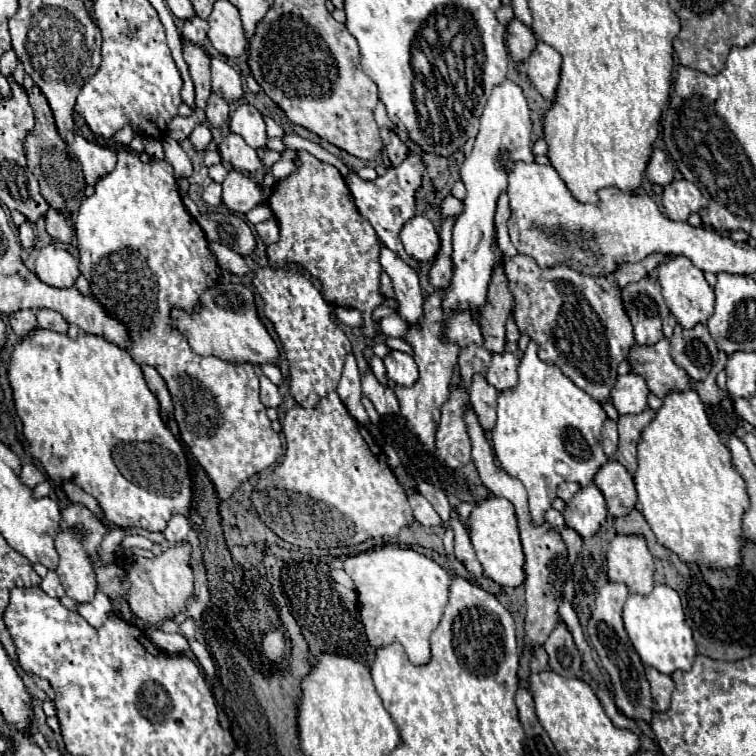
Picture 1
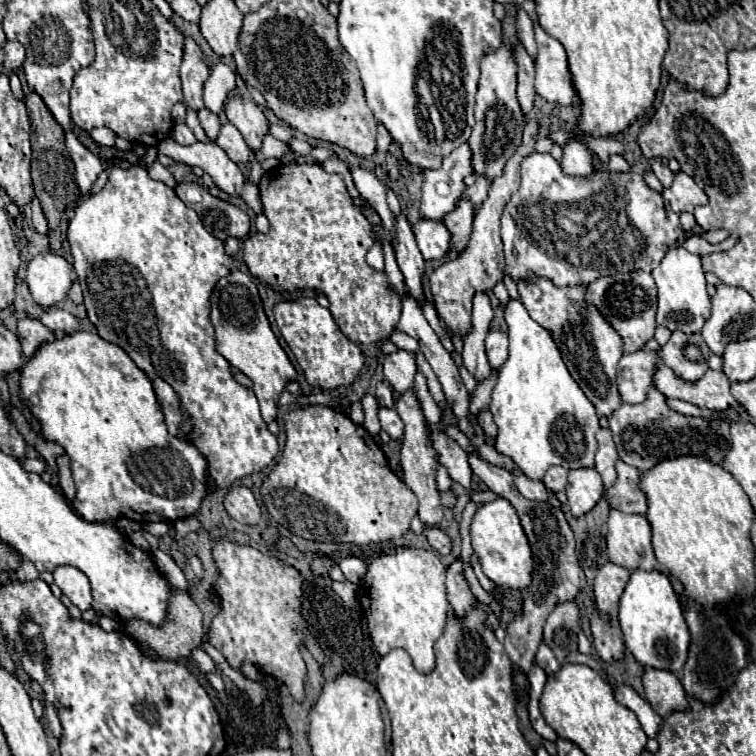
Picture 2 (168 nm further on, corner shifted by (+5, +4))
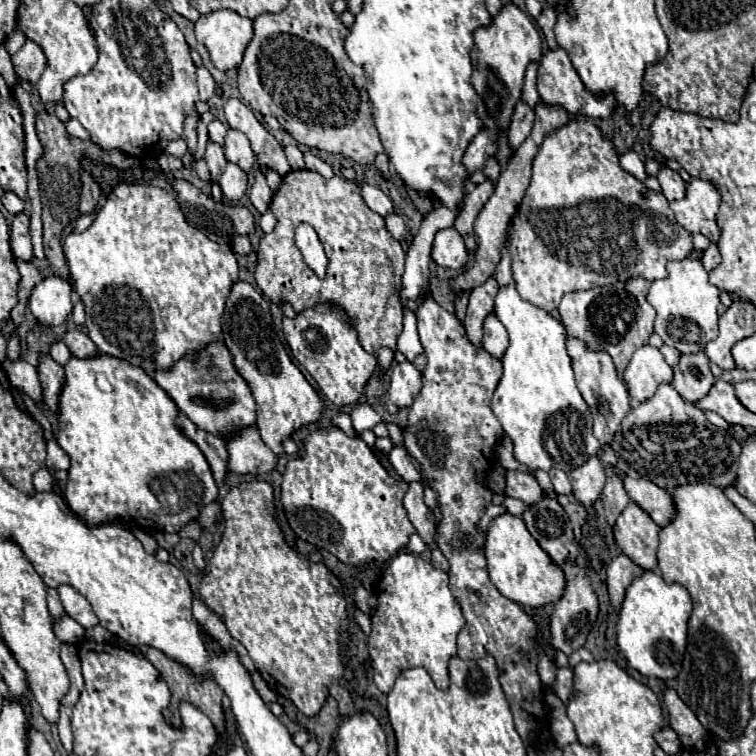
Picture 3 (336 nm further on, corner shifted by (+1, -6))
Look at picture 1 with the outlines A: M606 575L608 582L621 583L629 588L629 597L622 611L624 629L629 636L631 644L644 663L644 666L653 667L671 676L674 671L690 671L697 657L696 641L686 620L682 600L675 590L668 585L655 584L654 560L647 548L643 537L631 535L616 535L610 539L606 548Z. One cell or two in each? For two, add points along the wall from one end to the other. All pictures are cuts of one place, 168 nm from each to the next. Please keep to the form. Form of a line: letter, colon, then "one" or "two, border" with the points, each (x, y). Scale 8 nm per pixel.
A: two, border (655, 584), (647, 594), (630, 593)

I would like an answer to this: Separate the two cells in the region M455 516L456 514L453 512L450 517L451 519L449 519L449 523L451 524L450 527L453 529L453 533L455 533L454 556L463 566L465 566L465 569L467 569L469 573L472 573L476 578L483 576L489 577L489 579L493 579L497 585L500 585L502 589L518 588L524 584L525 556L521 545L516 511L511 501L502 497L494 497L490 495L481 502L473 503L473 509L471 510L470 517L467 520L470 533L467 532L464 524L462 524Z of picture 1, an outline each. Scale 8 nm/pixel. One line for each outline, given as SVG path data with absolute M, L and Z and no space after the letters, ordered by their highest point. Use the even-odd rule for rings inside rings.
M490 495L481 502L473 503L467 523L470 529L470 541L473 544L476 559L483 566L484 577L493 579L502 589L518 588L524 584L525 556L516 511L511 501Z
M455 512L452 513L452 516L449 519L451 524L451 529L453 529L454 534L454 556L461 562L465 569L472 573L474 577L479 578L483 577L483 566L476 559L476 554L474 553L473 544L470 541L469 533L467 532L464 524L455 517Z

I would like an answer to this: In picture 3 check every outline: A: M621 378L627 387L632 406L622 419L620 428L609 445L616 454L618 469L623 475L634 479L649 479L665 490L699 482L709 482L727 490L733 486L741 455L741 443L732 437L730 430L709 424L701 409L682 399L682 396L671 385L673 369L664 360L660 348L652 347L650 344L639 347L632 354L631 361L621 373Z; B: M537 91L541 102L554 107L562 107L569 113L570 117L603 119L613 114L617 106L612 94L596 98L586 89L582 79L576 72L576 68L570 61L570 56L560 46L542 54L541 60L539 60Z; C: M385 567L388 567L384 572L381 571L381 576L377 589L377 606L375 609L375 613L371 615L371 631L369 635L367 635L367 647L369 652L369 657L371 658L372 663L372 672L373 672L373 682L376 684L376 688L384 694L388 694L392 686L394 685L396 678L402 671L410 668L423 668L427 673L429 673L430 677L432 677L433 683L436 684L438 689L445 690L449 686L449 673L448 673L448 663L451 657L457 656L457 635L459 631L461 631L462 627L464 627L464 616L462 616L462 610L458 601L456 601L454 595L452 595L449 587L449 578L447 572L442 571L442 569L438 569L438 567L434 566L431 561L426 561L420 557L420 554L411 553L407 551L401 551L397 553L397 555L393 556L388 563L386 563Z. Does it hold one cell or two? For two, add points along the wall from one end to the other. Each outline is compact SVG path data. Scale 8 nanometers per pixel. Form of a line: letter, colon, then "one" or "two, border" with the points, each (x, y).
A: two, border (670, 384), (662, 384), (648, 400), (632, 403)
B: one
C: one

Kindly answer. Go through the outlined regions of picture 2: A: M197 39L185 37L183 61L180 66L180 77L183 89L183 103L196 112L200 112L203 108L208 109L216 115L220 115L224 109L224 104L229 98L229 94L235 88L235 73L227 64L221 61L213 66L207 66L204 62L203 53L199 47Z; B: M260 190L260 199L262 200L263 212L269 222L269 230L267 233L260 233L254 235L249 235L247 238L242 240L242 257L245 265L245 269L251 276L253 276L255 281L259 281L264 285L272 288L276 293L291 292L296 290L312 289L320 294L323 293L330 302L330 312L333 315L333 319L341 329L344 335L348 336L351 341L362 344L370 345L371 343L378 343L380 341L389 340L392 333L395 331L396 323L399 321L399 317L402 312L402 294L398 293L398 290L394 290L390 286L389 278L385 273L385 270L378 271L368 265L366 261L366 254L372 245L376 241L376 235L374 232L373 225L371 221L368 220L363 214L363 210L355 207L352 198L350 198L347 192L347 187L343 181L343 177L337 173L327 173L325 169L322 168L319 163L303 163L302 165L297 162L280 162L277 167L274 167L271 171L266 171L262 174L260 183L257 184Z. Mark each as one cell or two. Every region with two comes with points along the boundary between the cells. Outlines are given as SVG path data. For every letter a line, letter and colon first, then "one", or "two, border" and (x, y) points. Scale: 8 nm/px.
A: two, border (210, 67), (202, 89), (202, 100), (205, 107)
B: one

